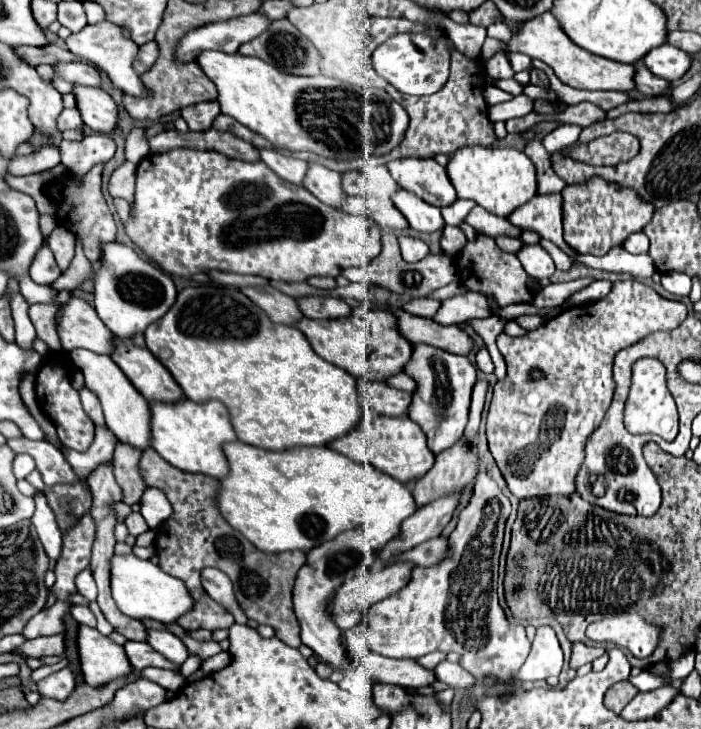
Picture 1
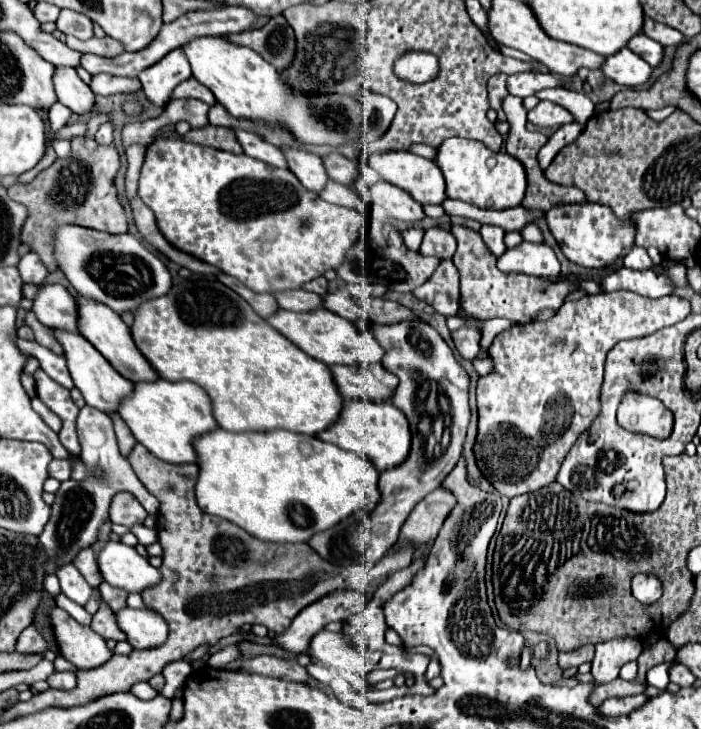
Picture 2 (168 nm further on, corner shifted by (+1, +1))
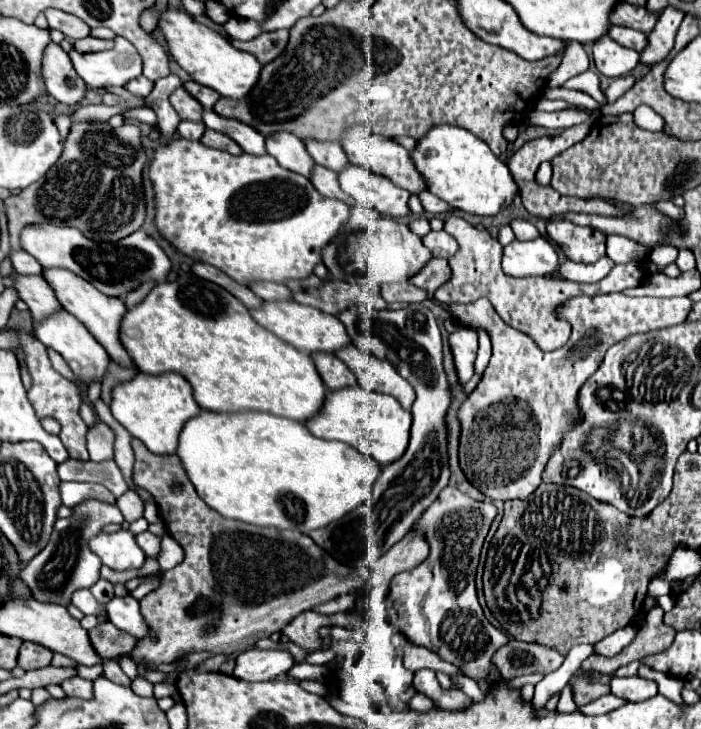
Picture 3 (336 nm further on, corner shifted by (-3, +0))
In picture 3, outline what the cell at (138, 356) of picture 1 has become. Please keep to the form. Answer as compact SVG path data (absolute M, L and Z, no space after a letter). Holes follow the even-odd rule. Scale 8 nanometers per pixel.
M44 268L42 276L54 290L62 308L66 308L70 314L74 314L90 330L90 334L104 346L104 350L108 352L110 358L116 358L116 362L120 362L124 366L134 366L132 360L128 358L128 352L122 348L122 344L118 340L120 322L126 314L126 306L120 298L110 298L106 294L100 294L100 290L96 290L90 282L86 282L84 278L78 278L74 272L64 270L64 268Z

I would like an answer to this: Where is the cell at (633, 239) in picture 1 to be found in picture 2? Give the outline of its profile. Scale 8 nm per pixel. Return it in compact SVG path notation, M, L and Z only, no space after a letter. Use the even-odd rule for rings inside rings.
M634 245L634 247L628 251L628 255L624 257L624 265L626 265L626 267L632 267L632 269L648 269L648 267L652 267L652 261L650 261L650 257L646 255L646 249L644 249L644 247Z

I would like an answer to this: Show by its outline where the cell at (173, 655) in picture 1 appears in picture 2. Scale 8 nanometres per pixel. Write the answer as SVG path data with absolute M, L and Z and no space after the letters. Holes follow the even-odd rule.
M126 607L122 611L116 611L116 619L134 649L154 649L164 645L168 639L166 621L152 611Z

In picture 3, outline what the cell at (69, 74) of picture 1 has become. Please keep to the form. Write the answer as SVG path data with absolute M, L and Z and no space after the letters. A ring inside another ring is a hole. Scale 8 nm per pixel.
M140 76L140 78L132 80L132 82L128 82L128 90L132 90L132 94L148 96L148 94L152 92L152 88L154 88L154 84L152 84L148 78L144 78L144 76Z

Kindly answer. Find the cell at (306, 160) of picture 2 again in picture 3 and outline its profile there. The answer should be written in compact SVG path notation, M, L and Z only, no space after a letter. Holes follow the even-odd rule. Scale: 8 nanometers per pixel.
M278 132L266 136L266 152L278 160L286 170L310 178L312 174L312 156L304 150L304 142L288 132Z

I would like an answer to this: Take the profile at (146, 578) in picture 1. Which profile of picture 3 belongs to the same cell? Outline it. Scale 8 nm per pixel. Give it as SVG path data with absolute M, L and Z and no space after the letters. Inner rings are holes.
M118 530L112 534L100 532L98 536L90 538L88 548L102 560L102 564L110 566L112 570L140 568L146 560L130 530Z

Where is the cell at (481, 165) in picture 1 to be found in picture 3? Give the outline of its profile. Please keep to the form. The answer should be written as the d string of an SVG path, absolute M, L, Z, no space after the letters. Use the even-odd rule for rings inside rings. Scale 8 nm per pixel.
M452 124L432 126L426 136L416 142L410 158L416 170L422 174L428 192L462 212L494 216L504 210L518 194L518 186L512 180L508 166L492 154L484 140L480 140L466 128Z

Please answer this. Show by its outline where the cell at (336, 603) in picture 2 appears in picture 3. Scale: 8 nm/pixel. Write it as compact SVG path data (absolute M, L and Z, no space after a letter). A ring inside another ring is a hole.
M250 648L238 656L234 676L246 682L266 682L288 672L292 666L294 658L290 652Z

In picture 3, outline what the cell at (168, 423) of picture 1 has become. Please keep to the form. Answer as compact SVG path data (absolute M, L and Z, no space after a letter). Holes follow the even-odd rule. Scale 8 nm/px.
M138 372L132 380L128 382L120 382L118 386L112 388L112 402L110 402L110 410L112 416L138 440L144 442L144 446L154 452L154 454L174 454L176 446L178 446L178 436L182 426L200 412L200 406L196 406L194 398L192 398L192 388L188 386L186 378L182 378L176 372L166 372L166 374L144 374Z

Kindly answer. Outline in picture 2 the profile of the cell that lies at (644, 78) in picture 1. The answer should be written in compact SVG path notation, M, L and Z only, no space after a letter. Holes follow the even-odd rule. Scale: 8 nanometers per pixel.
M622 49L616 57L606 57L602 73L620 85L638 87L650 79L652 67L630 49Z

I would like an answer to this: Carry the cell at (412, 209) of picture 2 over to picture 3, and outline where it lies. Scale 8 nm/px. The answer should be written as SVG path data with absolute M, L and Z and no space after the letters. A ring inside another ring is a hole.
M348 164L338 172L338 182L340 188L362 206L394 218L408 214L410 192L396 186L386 176L374 174L356 164Z

